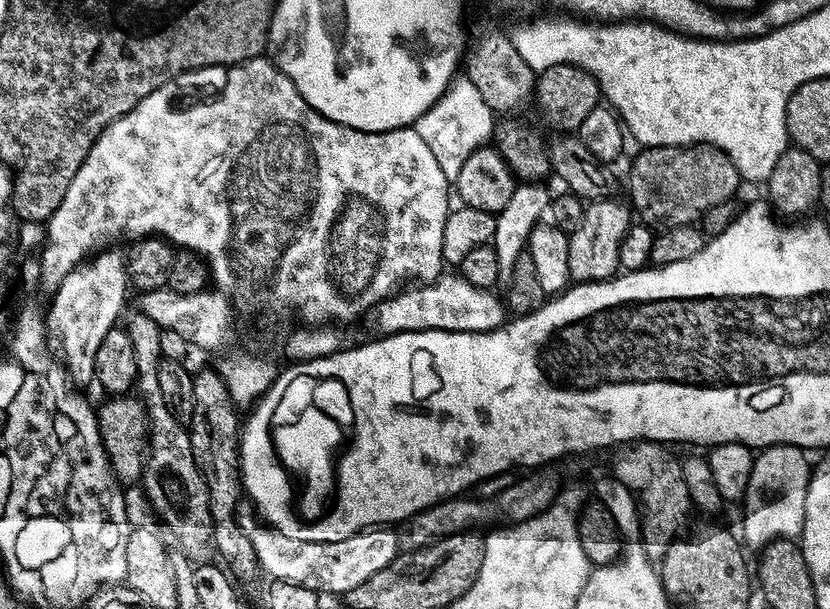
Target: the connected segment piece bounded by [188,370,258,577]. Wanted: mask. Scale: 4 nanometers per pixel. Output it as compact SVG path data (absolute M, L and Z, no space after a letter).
M219 371L199 372L193 375L194 414L190 421L190 446L198 470L208 487L208 505L212 511L214 544L221 554L232 563L231 571L237 577L257 575L258 564L254 546L244 533L241 521L236 521L236 507L242 500L242 473L240 470L240 429L241 417L236 417L237 405L233 404L228 387Z

